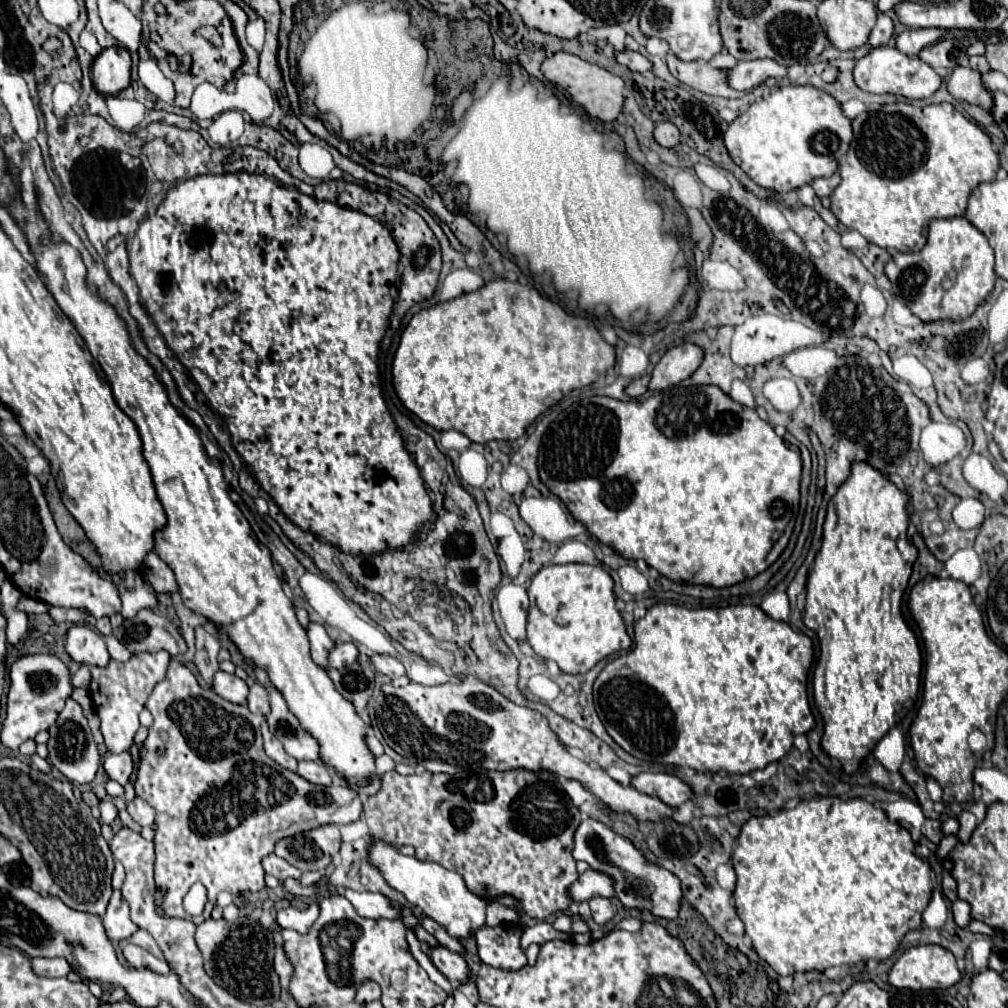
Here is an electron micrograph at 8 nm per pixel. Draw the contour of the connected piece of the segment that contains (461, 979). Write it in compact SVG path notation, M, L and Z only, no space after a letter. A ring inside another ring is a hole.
M435 947L435 949L429 949L431 953L431 961L433 965L453 983L457 985L465 985L469 983L469 975L471 975L471 969L467 965L467 961L463 959L463 955L459 953L453 953L445 947Z

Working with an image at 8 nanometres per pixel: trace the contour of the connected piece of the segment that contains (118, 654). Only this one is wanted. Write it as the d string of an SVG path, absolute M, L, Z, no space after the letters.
M109 635L105 641L107 641L107 649L109 649L109 653L111 653L113 659L117 659L117 661L127 661L127 659L131 657L131 651L129 651L115 635Z

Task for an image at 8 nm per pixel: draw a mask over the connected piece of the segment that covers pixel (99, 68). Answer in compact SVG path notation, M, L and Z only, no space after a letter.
M123 47L103 49L91 67L91 81L99 95L117 95L129 87L131 57Z

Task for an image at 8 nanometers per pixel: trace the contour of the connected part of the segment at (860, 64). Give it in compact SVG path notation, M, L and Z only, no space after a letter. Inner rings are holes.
M877 47L871 49L865 57L861 57L855 65L855 83L857 87L861 87L863 91L869 93L895 93L895 95L903 95L907 99L927 99L931 97L943 83L943 77L929 67L927 63L923 63L917 57L909 57L901 51L897 51L895 47Z

